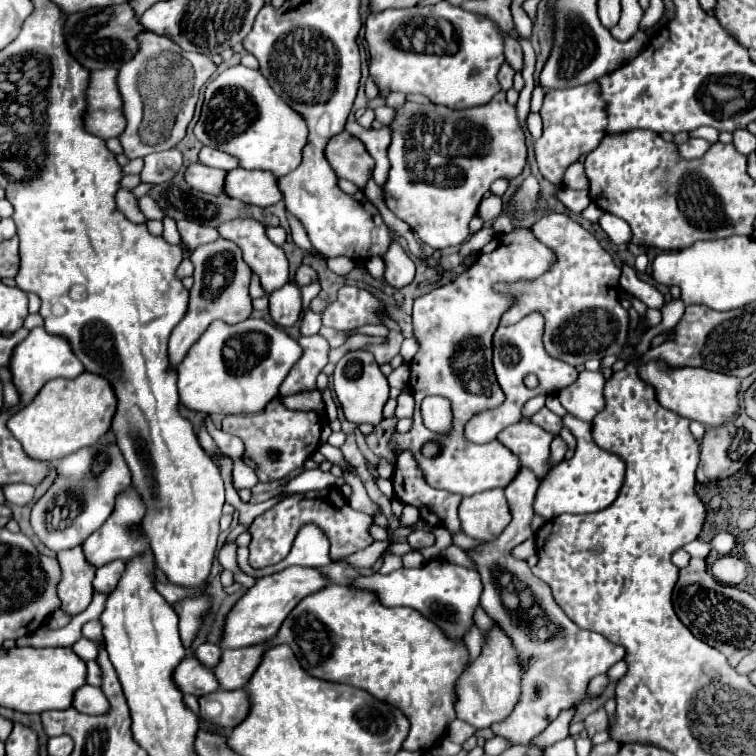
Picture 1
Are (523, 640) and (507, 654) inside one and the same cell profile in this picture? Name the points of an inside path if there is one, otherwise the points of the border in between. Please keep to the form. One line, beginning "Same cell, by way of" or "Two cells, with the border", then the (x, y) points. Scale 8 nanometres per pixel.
Two cells, with the border (523, 677), (527, 672), (529, 660), (520, 654), (520, 651), (514, 646), (510, 635), (506, 634), (499, 625)

